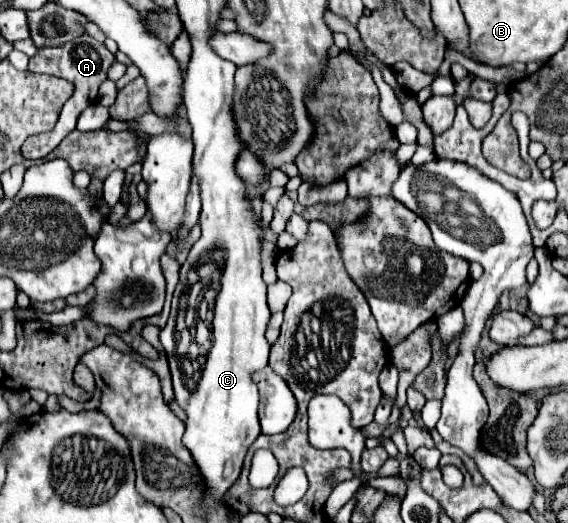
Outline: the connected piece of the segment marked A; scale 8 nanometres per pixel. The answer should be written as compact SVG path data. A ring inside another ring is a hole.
M83 34L79 38L73 38L71 42L63 44L63 46L57 46L57 48L39 48L37 56L33 56L29 60L29 72L35 72L35 74L49 74L49 76L57 76L57 78L65 78L69 80L75 90L73 90L73 96L65 102L61 114L59 114L59 120L55 124L55 128L47 134L35 134L31 138L25 140L25 146L21 148L23 156L25 158L45 158L51 150L55 150L59 146L59 142L73 130L79 114L91 104L97 100L99 96L99 86L107 80L107 70L109 66L115 62L115 56L105 48L105 44L97 42L95 38Z

